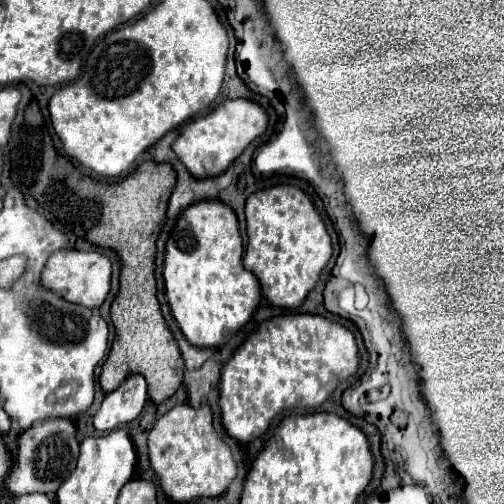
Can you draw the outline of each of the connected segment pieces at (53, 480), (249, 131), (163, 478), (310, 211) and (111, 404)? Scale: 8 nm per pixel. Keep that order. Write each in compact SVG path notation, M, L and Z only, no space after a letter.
M53 418L41 420L41 424L33 424L33 428L25 430L19 440L17 462L11 468L5 484L7 488L21 496L21 494L49 494L53 496L57 488L67 480L67 476L75 468L75 460L79 456L79 442L75 438L75 424L69 418Z
M245 98L227 100L207 116L183 126L179 138L173 142L173 150L195 178L215 178L223 174L243 154L243 150L265 132L265 128L267 114L259 104Z
M183 404L163 414L149 434L149 458L163 492L173 502L221 496L235 478L235 460L229 446L213 430L209 404L201 404L199 408Z
M281 184L281 186L265 188L265 190L251 194L245 204L245 218L247 218L247 238L249 238L245 258L243 258L245 268L259 278L263 296L273 306L281 306L281 308L301 306L307 294L317 286L319 274L331 258L331 238L313 202L301 188L291 186L291 184Z
M141 374L127 376L117 390L105 394L101 408L93 418L95 430L109 432L135 420L141 414L147 398L149 394L145 378Z

